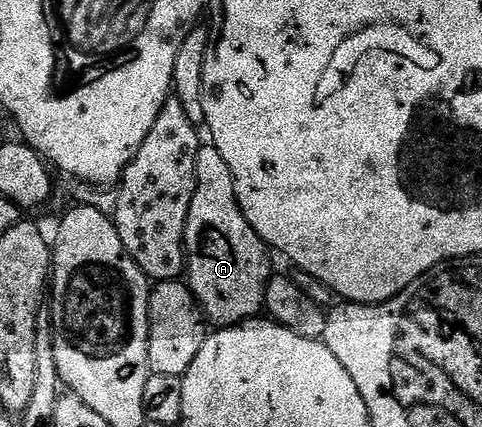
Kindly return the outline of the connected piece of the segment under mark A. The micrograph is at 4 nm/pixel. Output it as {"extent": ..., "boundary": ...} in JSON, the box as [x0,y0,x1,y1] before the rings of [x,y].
{"extent":[185,143,271,326],"boundary":[[[212,143],[202,144],[197,156],[197,186],[187,215],[185,256],[189,290],[214,326],[241,325],[265,309],[271,250],[247,223],[237,202],[231,167]]]}

